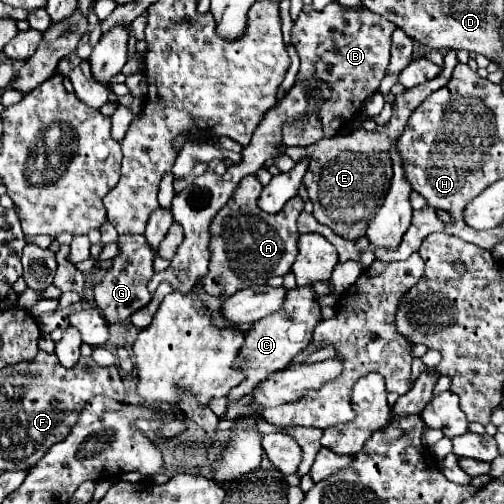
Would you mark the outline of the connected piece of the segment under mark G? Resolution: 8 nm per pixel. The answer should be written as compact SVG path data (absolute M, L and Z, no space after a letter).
M120 235L118 243L120 243L120 253L114 257L112 269L92 289L94 301L98 303L102 315L108 323L126 323L132 317L132 313L146 307L148 301L152 299L146 285L148 285L150 277L154 275L154 269L152 269L154 253L150 249L150 245L146 243L144 235Z

